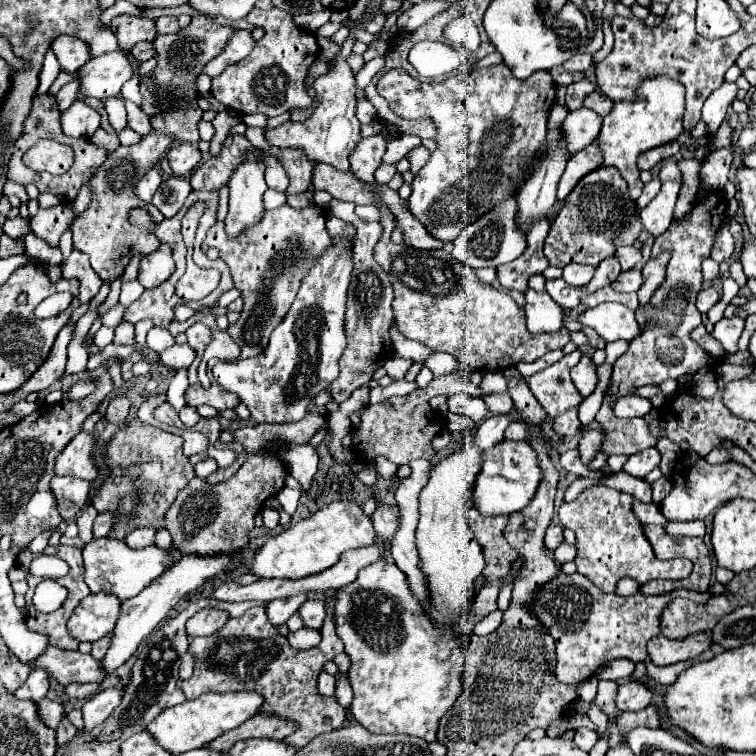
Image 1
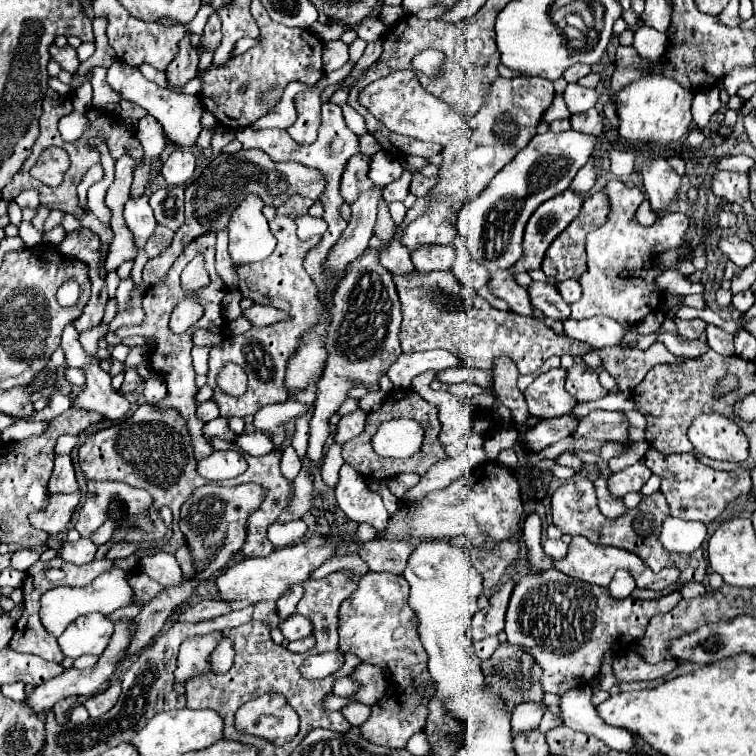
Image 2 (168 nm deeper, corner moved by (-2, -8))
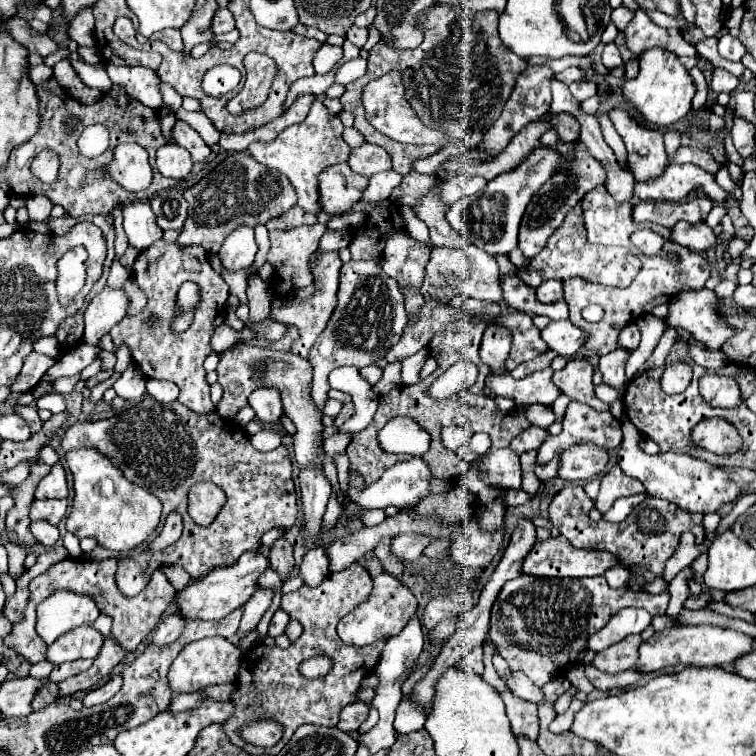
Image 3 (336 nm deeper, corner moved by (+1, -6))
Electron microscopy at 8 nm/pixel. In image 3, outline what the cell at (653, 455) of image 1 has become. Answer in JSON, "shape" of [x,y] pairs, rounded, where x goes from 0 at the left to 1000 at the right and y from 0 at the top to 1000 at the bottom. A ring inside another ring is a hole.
{"shape":[[[816,614],[798,630],[795,635],[795,648],[792,656],[787,661],[787,672],[795,677],[803,677],[808,672],[808,667],[813,664],[813,659],[819,656],[835,656],[835,653],[845,653],[851,651],[853,643],[851,638],[845,638],[843,632],[829,630]]]}

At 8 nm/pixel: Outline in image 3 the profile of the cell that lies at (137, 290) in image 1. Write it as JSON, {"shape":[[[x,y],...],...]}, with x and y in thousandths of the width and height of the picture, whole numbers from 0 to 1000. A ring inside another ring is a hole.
{"shape":[[[194,265],[173,267],[163,275],[163,302],[171,315],[171,323],[181,331],[197,328],[202,320],[213,317],[216,304],[205,294],[205,283],[200,280],[200,272]]]}

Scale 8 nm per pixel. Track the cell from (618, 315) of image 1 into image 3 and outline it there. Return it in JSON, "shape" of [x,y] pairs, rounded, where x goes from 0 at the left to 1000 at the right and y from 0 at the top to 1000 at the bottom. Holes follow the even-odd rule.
{"shape":[[[755,423],[726,426],[726,431],[718,434],[716,442],[724,458],[742,471],[758,471],[776,452],[779,444],[779,439],[771,439]]]}

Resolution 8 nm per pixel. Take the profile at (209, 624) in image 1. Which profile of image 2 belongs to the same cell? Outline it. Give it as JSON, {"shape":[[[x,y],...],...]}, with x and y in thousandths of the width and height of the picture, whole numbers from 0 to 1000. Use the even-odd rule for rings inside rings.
{"shape":[[[291,836],[249,844],[238,854],[235,881],[233,881],[233,889],[230,889],[230,894],[233,894],[230,902],[243,905],[251,897],[259,897],[265,892],[278,892],[280,889],[278,868],[280,868],[280,862],[283,862],[283,857],[288,854],[291,847],[294,847]]]}

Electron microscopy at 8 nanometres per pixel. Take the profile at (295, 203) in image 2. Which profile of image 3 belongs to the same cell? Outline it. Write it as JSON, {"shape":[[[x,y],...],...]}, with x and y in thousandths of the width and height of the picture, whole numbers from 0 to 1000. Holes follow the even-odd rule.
{"shape":[[[390,270],[385,278],[380,278],[377,283],[356,291],[351,299],[356,304],[380,304],[380,302],[390,302],[396,296],[417,296],[417,294],[419,294],[417,283],[406,283],[401,275],[396,275]]]}

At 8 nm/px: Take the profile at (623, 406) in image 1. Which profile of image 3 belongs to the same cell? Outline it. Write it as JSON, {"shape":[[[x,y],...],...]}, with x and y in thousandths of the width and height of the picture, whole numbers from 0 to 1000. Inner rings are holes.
{"shape":[[[755,532],[750,545],[747,545],[747,556],[745,556],[745,569],[742,574],[737,577],[726,577],[718,590],[713,593],[713,611],[726,611],[731,608],[734,603],[745,601],[747,595],[753,595],[755,590],[763,590],[769,585],[782,585],[792,593],[800,593],[800,595],[808,595],[808,593],[816,593],[824,582],[824,571],[821,571],[821,561],[816,553],[811,553],[808,545],[790,545],[784,542],[782,537],[776,534],[769,534],[769,532]]]}

